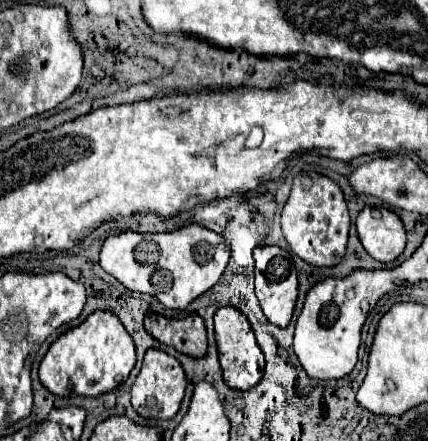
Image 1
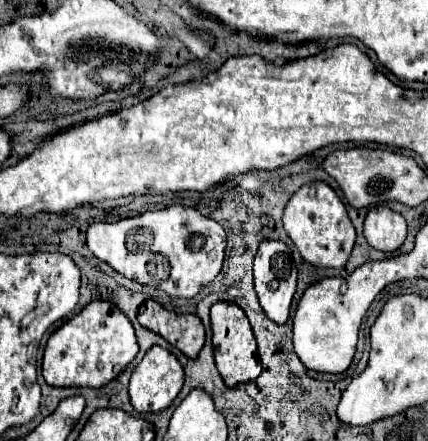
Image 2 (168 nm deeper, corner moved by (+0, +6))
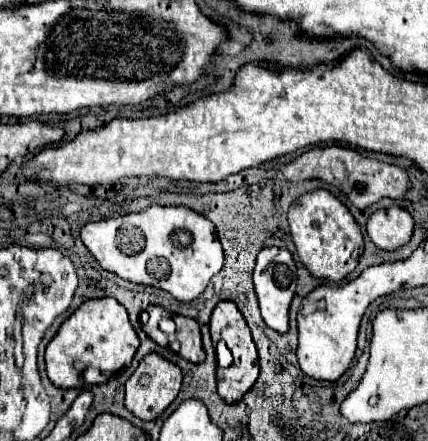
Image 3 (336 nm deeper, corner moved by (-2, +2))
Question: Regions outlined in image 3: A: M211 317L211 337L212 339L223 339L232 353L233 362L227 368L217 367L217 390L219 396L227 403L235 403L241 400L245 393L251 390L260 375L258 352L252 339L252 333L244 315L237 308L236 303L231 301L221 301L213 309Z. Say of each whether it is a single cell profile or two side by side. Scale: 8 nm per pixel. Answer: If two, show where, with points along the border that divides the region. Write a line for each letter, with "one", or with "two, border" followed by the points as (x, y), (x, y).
A: one

